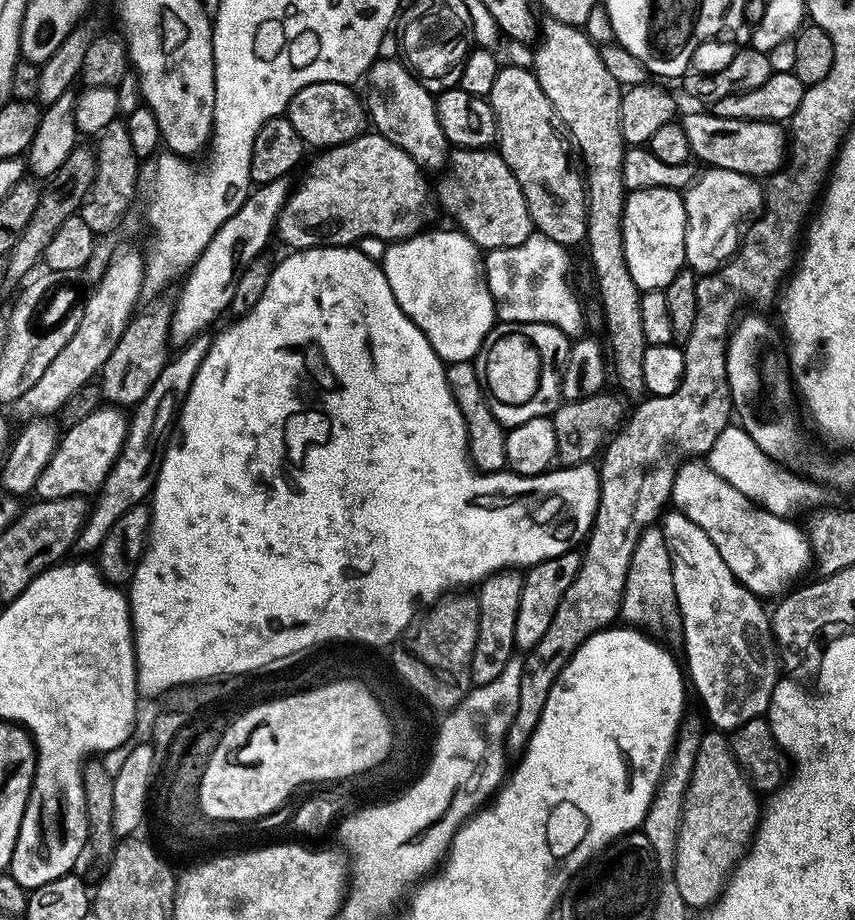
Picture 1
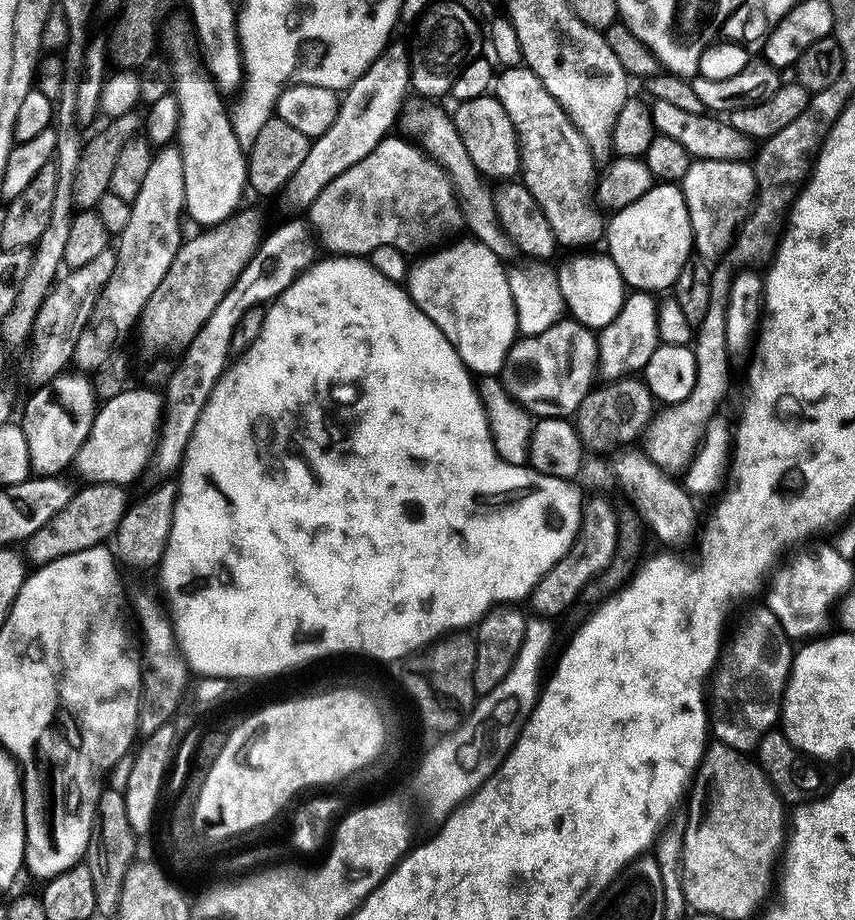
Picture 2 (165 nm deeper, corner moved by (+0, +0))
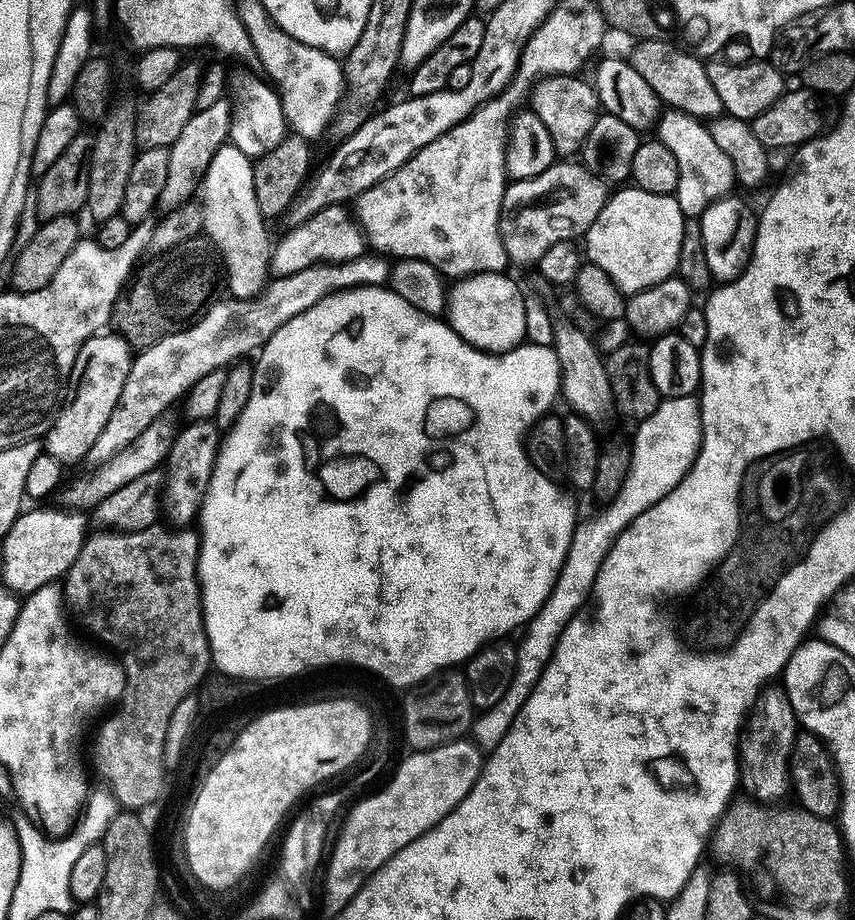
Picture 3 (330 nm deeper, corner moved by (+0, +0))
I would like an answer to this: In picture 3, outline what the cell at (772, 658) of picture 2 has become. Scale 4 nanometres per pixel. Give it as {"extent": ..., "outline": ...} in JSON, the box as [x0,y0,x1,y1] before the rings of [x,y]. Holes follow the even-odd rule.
{"extent":[738,687,798,802],"outline":[[[765,687],[757,696],[750,707],[750,711],[746,717],[746,727],[741,731],[738,737],[738,768],[742,773],[742,784],[748,788],[755,799],[761,802],[776,802],[780,795],[790,788],[788,779],[788,755],[792,752],[792,747],[796,741],[796,733],[798,731],[798,721],[794,710],[790,706],[790,698],[784,693],[783,687],[776,688]]]}

